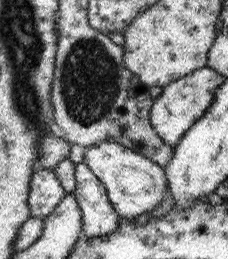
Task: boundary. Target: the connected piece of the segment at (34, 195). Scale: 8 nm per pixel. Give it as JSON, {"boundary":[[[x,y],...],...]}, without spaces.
{"boundary":[[[52,169],[33,170],[27,200],[30,217],[48,216],[64,195],[64,189]]]}

